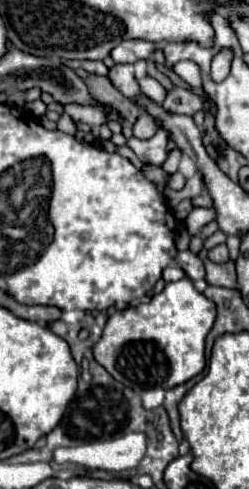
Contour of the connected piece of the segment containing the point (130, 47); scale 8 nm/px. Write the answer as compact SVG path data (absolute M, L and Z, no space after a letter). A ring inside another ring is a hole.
M141 39L121 41L111 51L111 57L115 63L135 63L139 59L149 59L153 55L153 49L155 49L155 43L149 43L149 41L141 41Z

